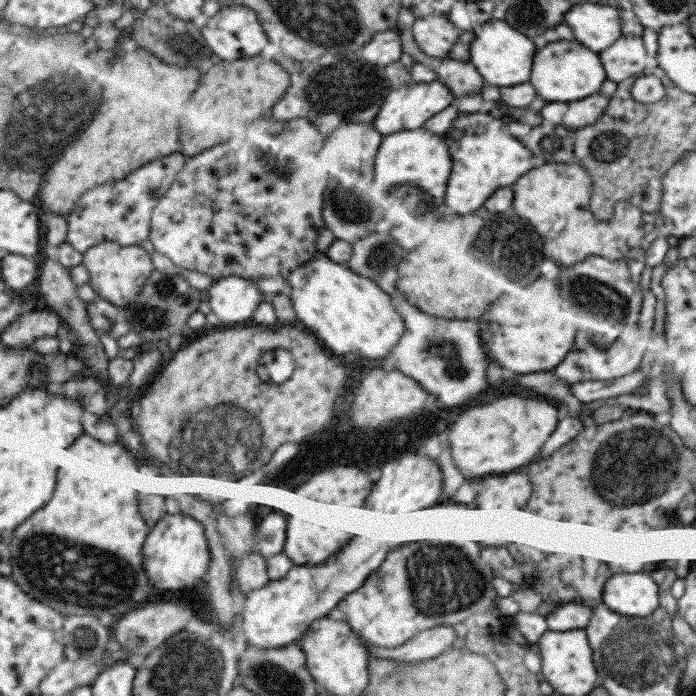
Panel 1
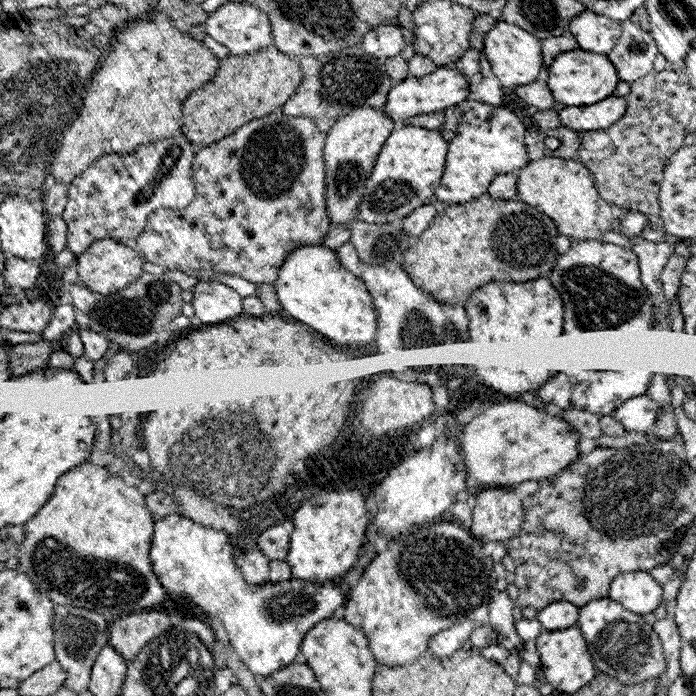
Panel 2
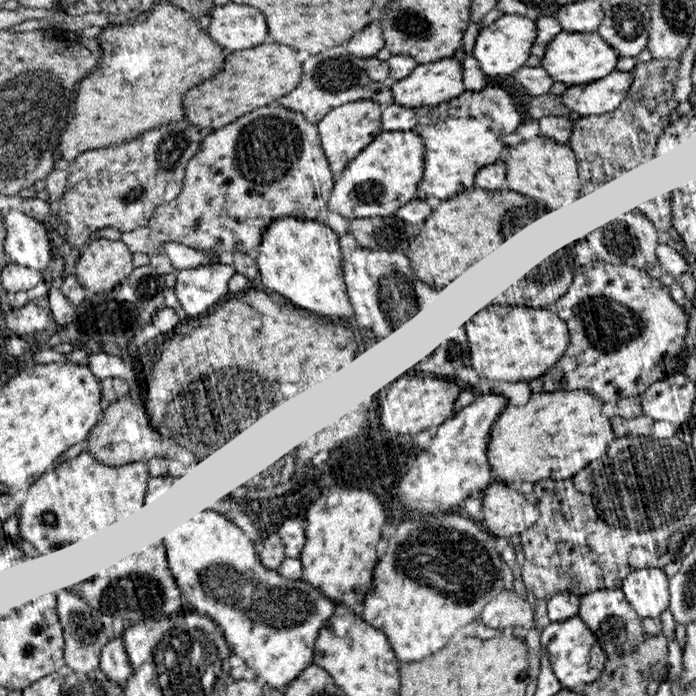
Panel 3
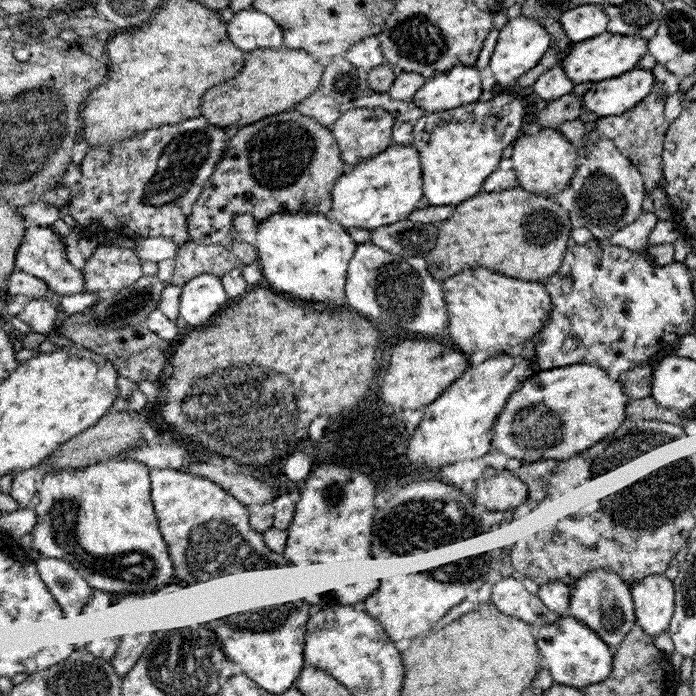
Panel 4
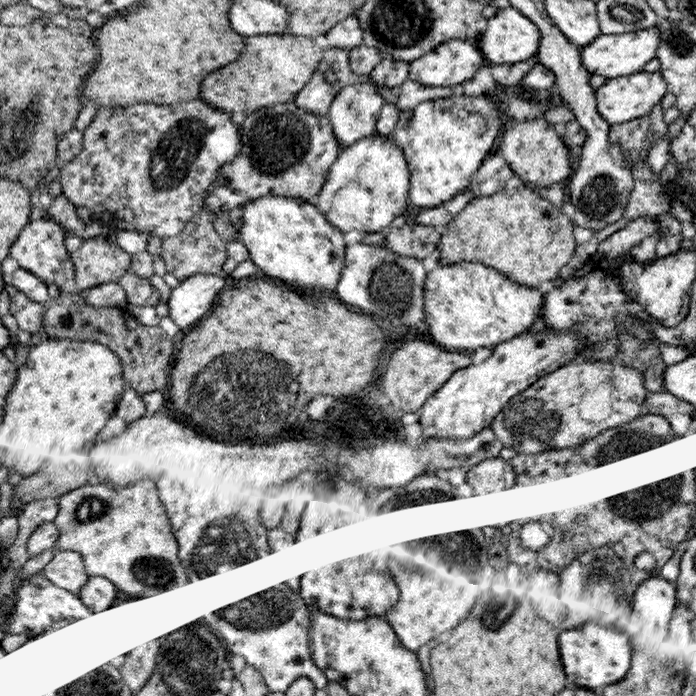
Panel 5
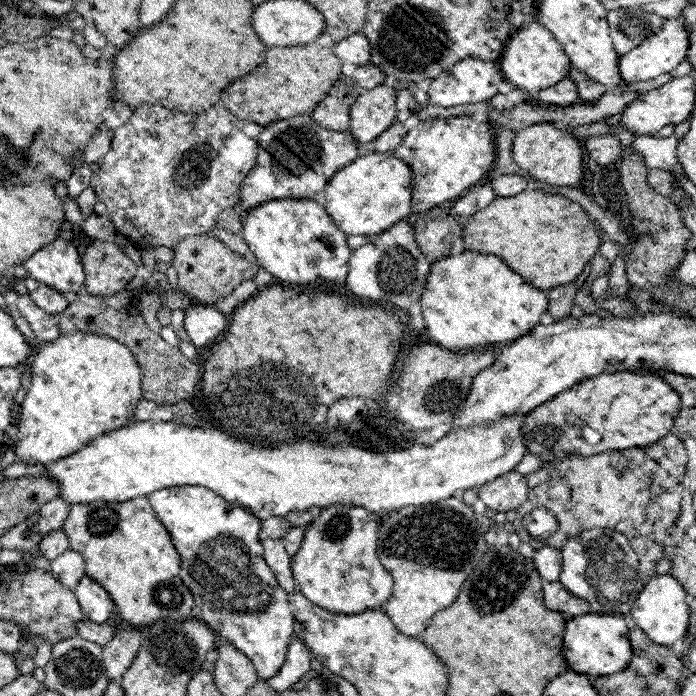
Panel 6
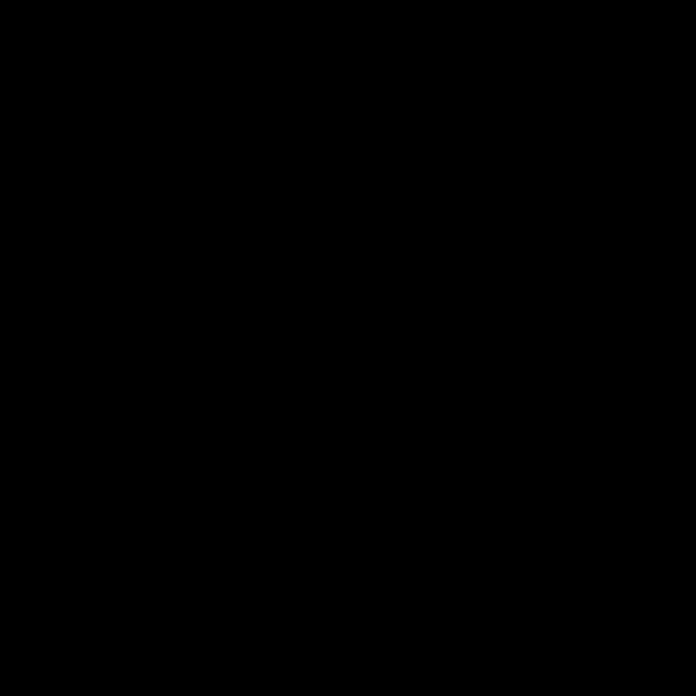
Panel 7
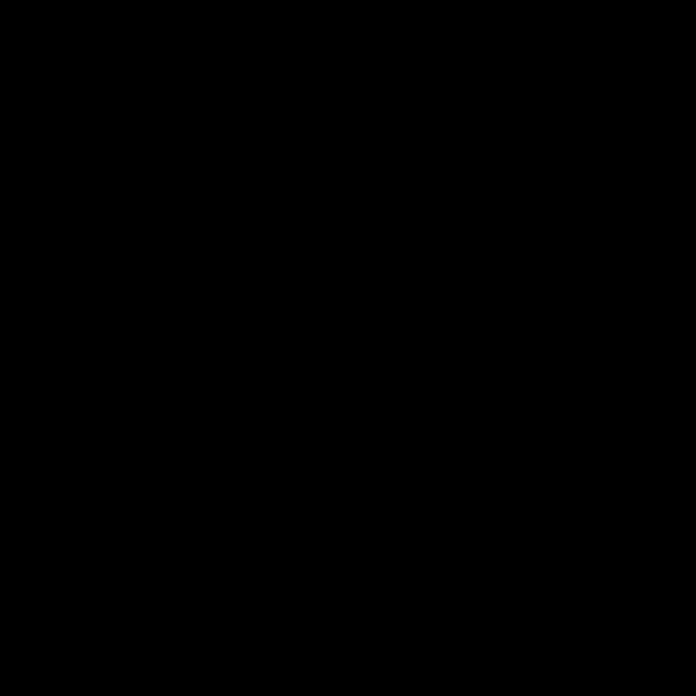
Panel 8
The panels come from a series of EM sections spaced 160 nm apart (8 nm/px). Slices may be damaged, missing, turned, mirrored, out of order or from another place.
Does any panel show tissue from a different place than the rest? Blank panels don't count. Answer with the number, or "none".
none

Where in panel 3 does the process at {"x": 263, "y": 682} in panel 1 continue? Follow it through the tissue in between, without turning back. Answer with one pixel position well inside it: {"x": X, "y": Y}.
{"x": 315, "y": 693}

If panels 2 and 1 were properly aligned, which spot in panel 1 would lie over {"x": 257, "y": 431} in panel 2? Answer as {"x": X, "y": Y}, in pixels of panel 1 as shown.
{"x": 262, "y": 408}

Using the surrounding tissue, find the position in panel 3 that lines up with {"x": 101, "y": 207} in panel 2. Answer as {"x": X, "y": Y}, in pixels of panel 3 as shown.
{"x": 93, "y": 208}

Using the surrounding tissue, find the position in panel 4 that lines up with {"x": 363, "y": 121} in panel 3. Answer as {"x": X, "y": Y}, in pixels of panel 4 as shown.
{"x": 373, "y": 134}

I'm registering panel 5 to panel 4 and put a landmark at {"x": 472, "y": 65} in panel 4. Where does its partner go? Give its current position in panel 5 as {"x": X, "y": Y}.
{"x": 459, "y": 49}

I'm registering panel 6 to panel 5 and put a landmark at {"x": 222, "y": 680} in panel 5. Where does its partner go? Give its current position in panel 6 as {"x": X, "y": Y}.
{"x": 210, "y": 665}

